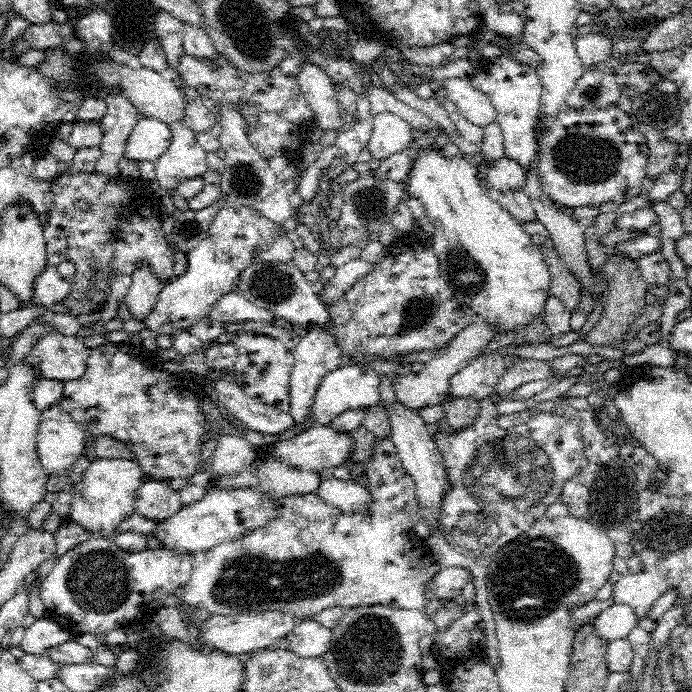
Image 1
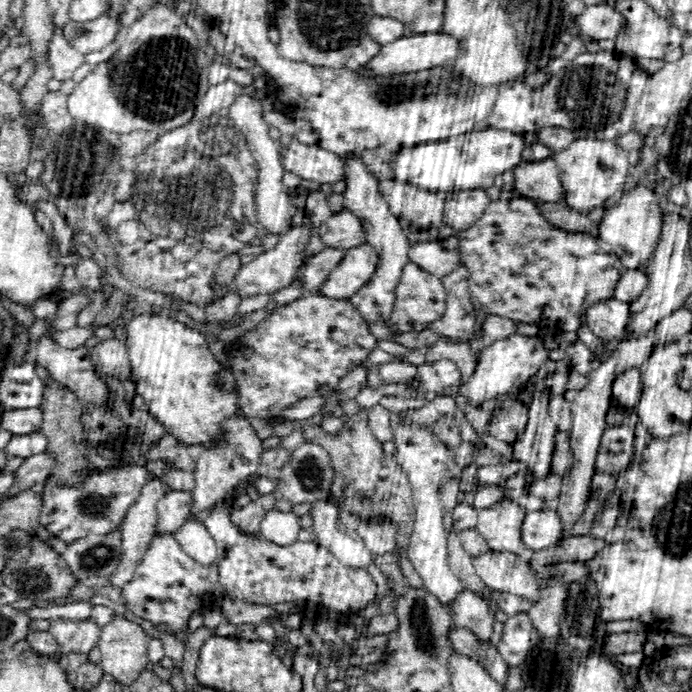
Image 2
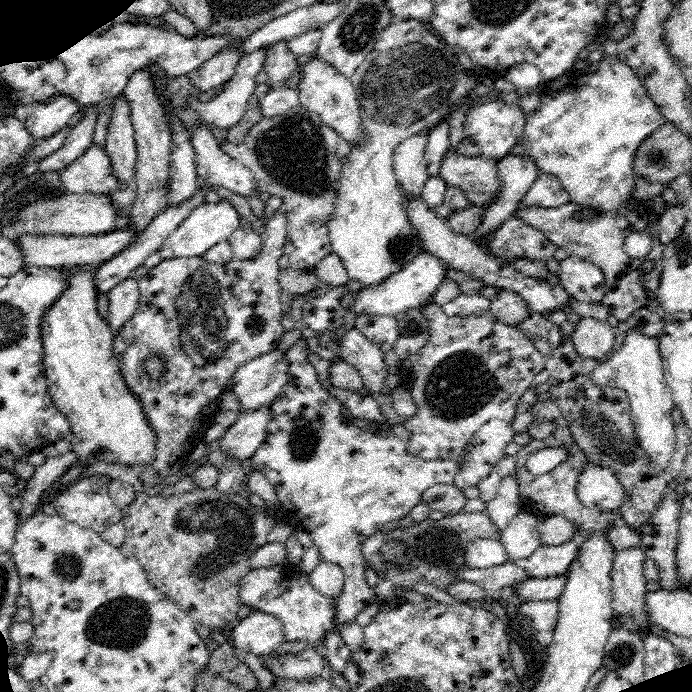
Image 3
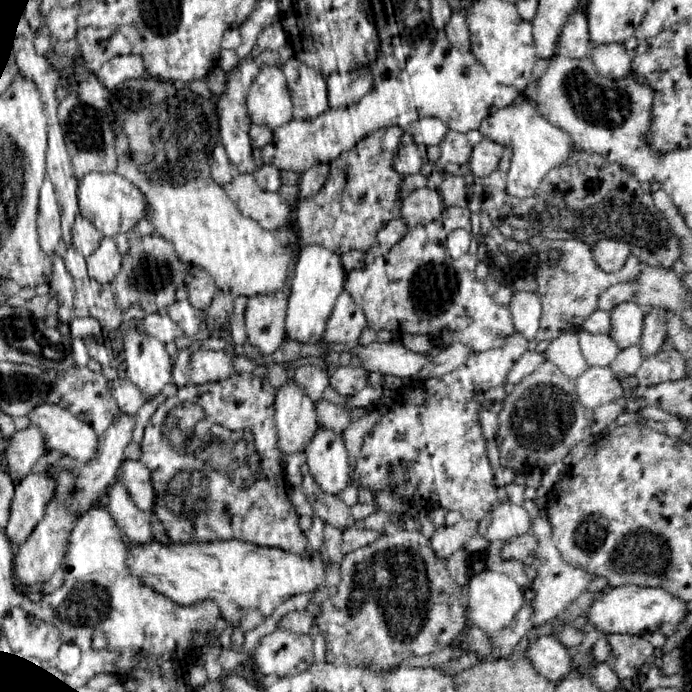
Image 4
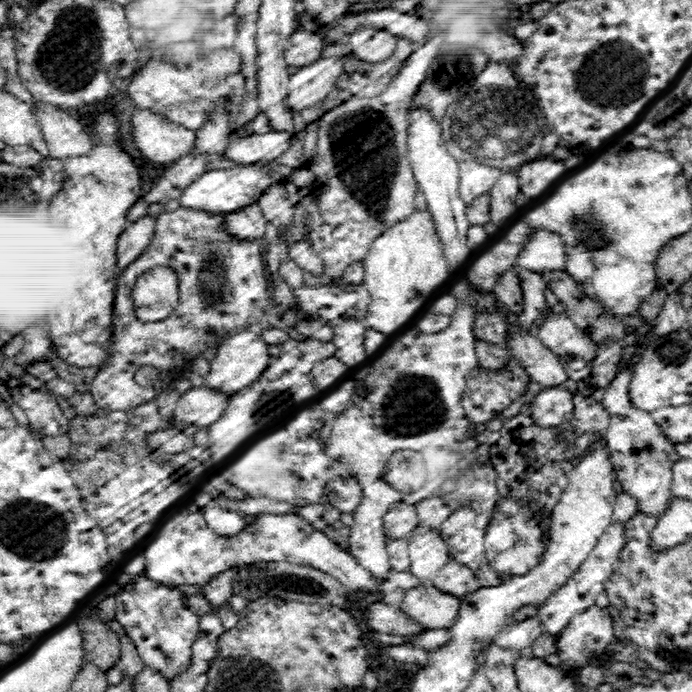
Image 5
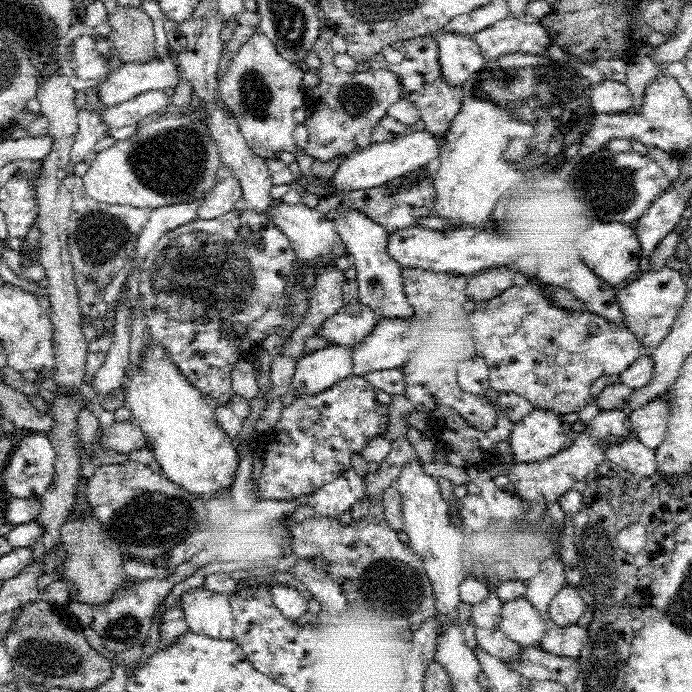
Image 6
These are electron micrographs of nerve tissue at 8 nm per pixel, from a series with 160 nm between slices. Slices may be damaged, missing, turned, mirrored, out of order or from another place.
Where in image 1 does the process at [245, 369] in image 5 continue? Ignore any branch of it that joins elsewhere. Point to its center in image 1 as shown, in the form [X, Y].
[318, 446]

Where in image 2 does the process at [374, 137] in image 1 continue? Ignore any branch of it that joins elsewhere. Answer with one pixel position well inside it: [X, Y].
[281, 527]

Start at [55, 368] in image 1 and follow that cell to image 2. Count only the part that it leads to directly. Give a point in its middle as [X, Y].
[611, 319]

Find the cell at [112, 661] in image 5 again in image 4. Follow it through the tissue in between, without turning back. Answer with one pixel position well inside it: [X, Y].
[510, 681]

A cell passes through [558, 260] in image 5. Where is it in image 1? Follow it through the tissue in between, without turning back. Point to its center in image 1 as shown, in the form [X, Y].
[60, 441]

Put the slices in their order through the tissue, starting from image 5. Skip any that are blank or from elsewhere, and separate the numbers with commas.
5, 3, 4, 6, 2, 1

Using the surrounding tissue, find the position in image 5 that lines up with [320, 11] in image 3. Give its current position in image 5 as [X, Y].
[434, 23]

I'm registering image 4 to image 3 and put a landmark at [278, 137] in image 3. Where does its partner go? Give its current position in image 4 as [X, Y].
[127, 272]

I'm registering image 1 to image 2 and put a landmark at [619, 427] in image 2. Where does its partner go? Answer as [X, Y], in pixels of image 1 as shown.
[65, 251]

